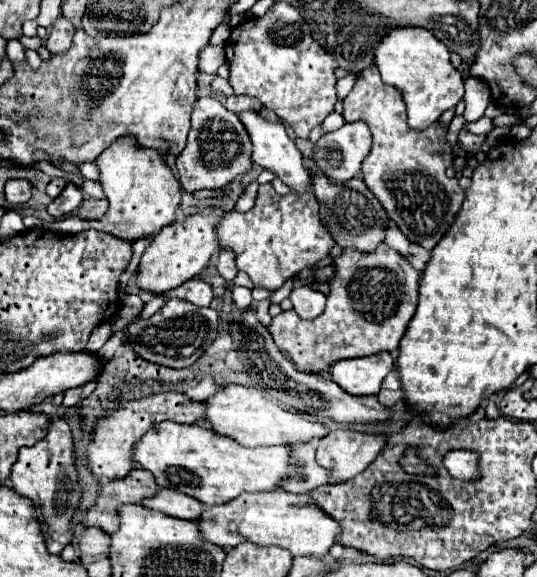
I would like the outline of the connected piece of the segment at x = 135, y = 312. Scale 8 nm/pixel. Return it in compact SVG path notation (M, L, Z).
M131 294L126 298L120 302L120 306L124 307L120 308L120 318L115 322L111 336L120 330L124 330L132 323L133 319L140 315L145 306L145 303L138 294Z

